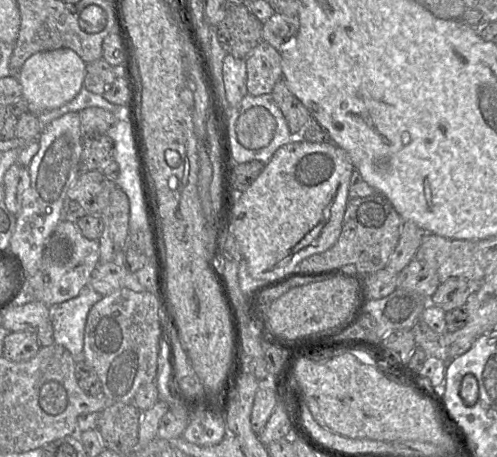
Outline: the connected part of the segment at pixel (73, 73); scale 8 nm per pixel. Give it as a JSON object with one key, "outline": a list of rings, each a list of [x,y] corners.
{"outline":[[[69,48],[37,52],[31,55],[17,74],[17,79],[22,88],[22,97],[27,100],[29,111],[39,113],[45,110],[57,109],[74,99],[84,86],[86,64],[76,52]]]}

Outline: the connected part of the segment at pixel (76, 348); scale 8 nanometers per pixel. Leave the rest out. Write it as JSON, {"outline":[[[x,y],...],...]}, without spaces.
{"outline":[[[90,286],[84,287],[78,296],[50,306],[50,322],[54,340],[76,358],[83,358],[84,332],[90,309],[103,298]]]}

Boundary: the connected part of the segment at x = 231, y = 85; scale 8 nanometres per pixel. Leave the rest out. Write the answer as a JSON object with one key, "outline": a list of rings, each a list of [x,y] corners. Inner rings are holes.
{"outline":[[[226,54],[223,61],[222,76],[226,99],[230,107],[233,107],[248,94],[245,59],[237,59]]]}

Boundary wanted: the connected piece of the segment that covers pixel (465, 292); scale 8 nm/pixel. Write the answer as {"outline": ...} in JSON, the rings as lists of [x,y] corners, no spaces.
{"outline":[[[452,277],[440,283],[432,295],[432,302],[444,312],[460,308],[466,304],[468,296],[473,291],[472,282],[461,277]]]}

